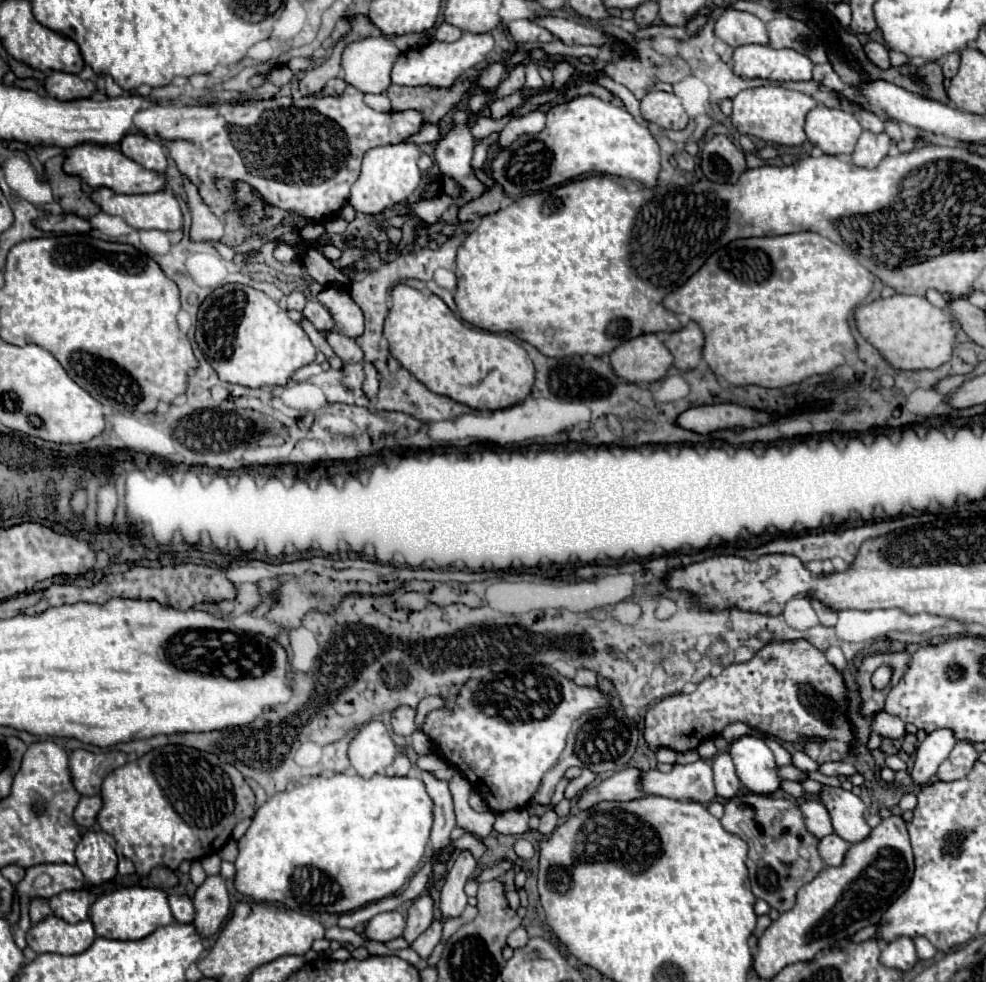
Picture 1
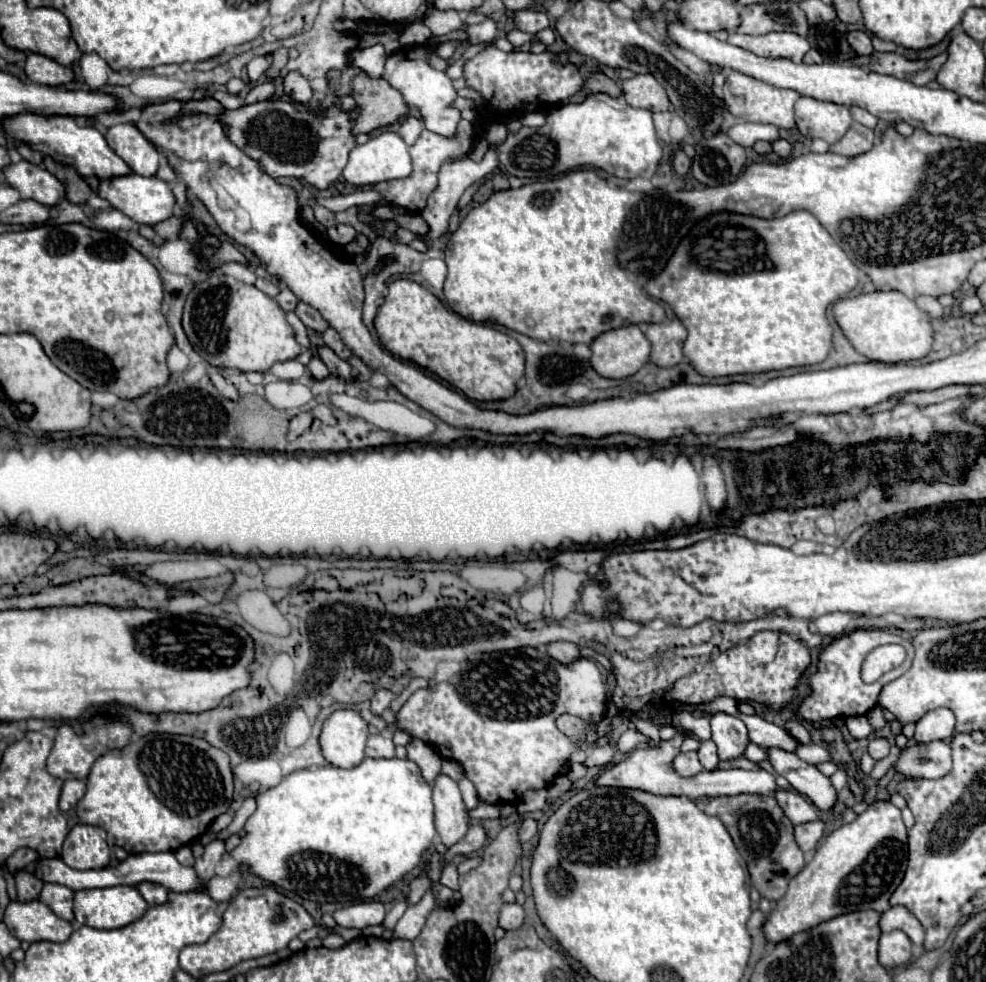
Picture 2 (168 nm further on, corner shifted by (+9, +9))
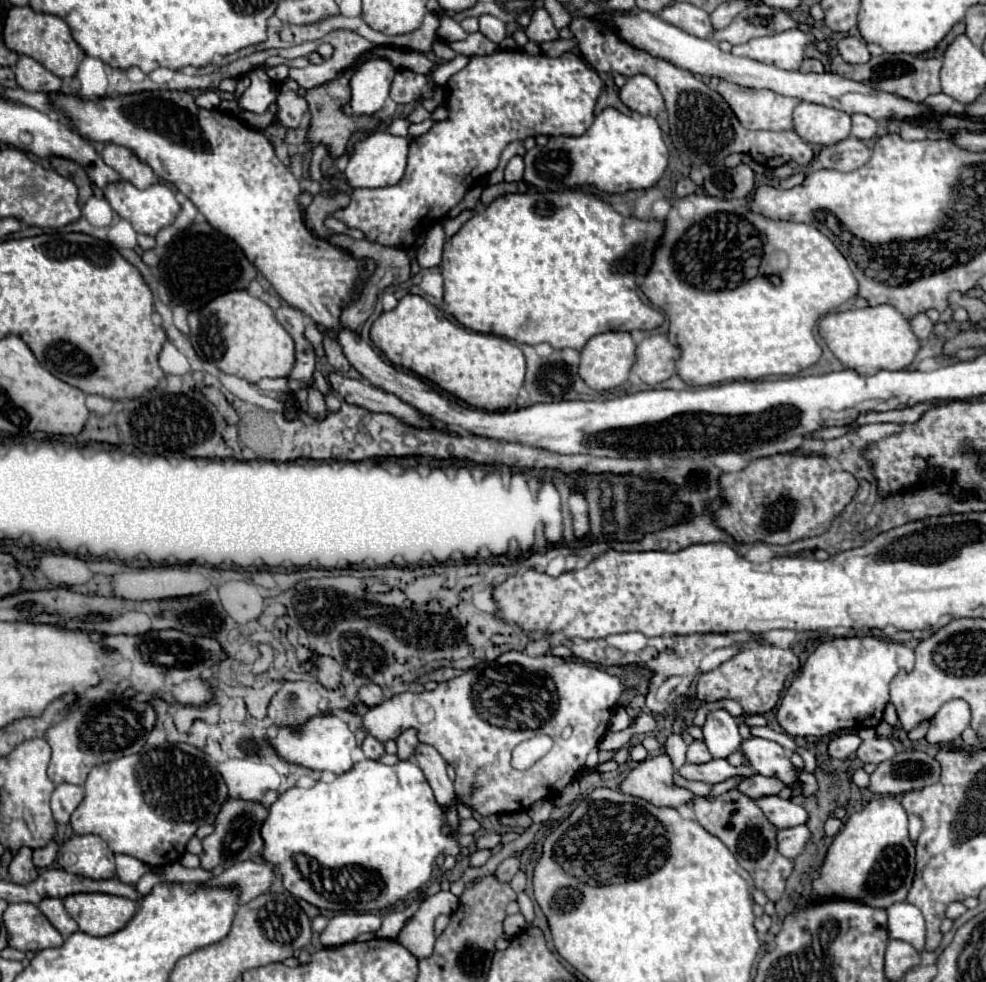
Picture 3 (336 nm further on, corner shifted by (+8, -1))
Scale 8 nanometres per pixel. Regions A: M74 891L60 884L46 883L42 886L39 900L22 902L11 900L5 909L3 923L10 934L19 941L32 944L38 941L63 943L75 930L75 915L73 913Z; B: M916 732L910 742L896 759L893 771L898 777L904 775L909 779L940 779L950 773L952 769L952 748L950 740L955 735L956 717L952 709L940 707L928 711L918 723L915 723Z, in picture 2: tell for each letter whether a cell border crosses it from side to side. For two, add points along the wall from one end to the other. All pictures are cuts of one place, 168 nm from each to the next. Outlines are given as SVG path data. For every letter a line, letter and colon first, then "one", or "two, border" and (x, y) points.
A: two, border (39, 900), (58, 916), (73, 923)
B: two, border (912, 741), (928, 742), (936, 739), (947, 739), (949, 741)

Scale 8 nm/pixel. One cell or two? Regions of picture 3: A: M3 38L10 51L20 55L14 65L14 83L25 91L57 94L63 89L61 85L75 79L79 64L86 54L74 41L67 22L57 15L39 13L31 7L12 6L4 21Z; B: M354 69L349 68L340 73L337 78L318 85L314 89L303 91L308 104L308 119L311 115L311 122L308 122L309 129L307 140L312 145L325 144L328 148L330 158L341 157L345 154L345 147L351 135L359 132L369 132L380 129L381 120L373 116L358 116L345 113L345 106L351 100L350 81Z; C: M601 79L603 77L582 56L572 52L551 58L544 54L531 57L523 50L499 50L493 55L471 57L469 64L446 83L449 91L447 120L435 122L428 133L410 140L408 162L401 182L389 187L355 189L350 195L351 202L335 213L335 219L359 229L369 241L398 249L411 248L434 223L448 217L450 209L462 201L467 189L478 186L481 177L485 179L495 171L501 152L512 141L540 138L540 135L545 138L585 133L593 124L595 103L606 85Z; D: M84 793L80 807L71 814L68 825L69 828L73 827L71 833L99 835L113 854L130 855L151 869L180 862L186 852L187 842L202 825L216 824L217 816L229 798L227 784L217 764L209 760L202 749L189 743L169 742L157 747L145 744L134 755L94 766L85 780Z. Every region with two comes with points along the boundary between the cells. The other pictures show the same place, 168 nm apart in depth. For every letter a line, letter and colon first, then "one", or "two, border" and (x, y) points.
A: two, border (20, 56), (22, 54), (31, 56), (66, 81)
B: one
C: one
D: one

